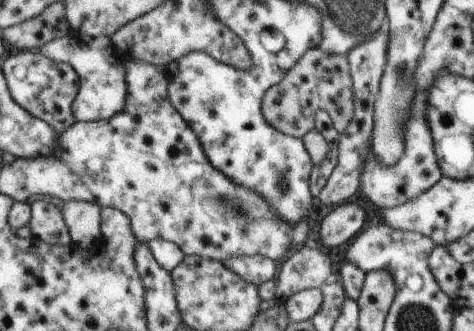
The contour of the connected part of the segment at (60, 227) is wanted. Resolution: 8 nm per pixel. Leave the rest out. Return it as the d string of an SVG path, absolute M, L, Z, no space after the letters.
M51 201L32 202L33 221L30 227L34 237L45 239L49 245L74 245L73 235L65 213Z

